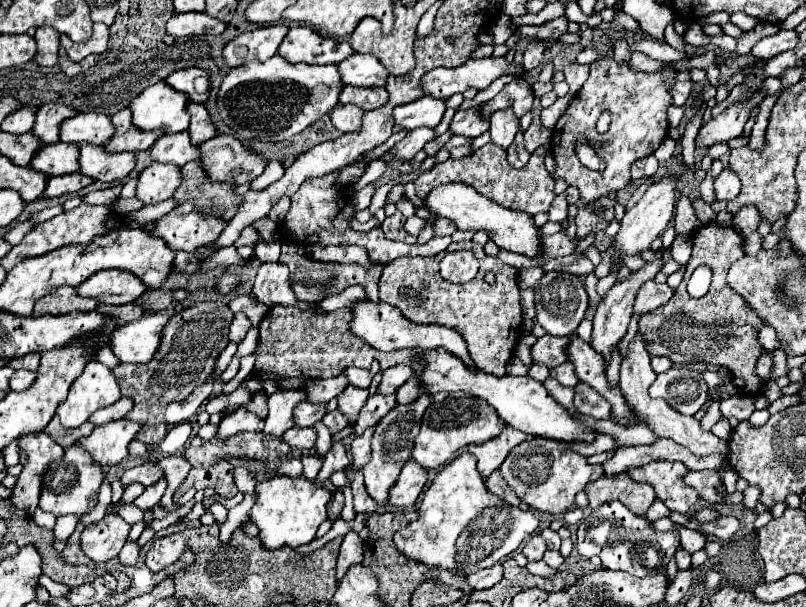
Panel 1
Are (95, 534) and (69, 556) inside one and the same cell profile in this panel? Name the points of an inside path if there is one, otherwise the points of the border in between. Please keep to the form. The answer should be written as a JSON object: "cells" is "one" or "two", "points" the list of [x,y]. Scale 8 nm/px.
{"cells":"two","points":[[86,527],[86,530],[82,533],[81,536],[81,548],[82,551],[89,558]]}

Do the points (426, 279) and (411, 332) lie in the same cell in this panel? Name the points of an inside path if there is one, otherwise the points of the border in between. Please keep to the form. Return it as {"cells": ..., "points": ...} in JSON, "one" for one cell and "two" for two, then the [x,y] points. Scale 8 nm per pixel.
{"cells":"two","points":[[381,302],[389,303],[392,307],[398,308],[399,312],[403,313],[403,316],[406,316],[414,323],[438,324],[454,329],[466,341]]}

